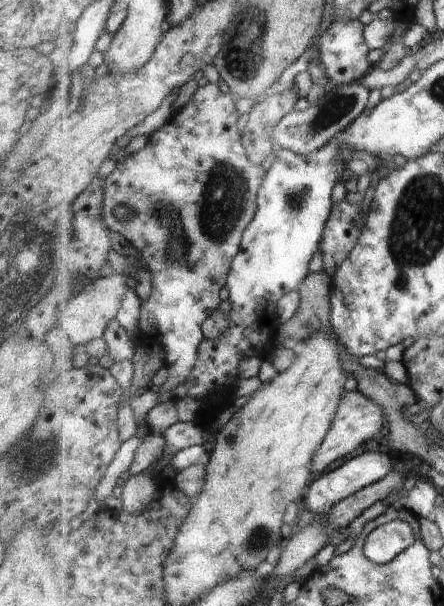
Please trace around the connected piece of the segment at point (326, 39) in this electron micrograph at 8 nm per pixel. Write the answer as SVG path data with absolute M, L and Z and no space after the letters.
M360 19L356 21L334 21L320 43L322 63L328 71L328 75L337 85L362 82L364 77L375 67L370 61L370 45L366 43L364 23Z

